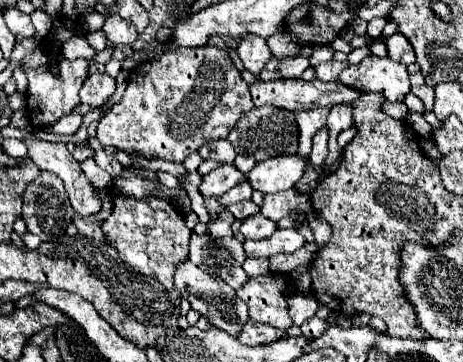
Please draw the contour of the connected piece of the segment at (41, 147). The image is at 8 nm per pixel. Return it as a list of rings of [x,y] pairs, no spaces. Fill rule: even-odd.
[[[31,129],[23,137],[23,143],[27,147],[27,157],[39,169],[55,173],[65,183],[71,205],[79,215],[95,215],[101,209],[101,201],[95,197],[95,187],[87,181],[79,161],[71,157],[65,143],[47,143],[37,137],[37,129]]]

